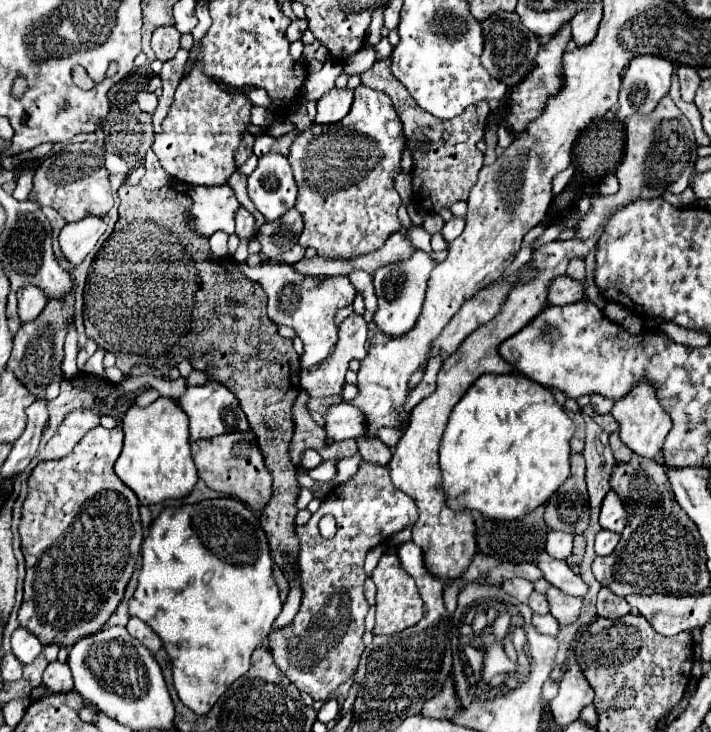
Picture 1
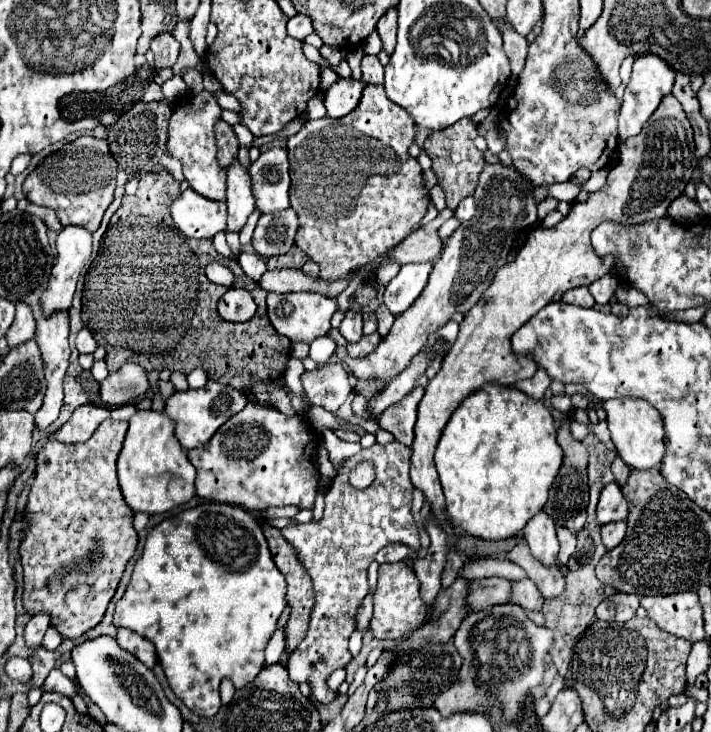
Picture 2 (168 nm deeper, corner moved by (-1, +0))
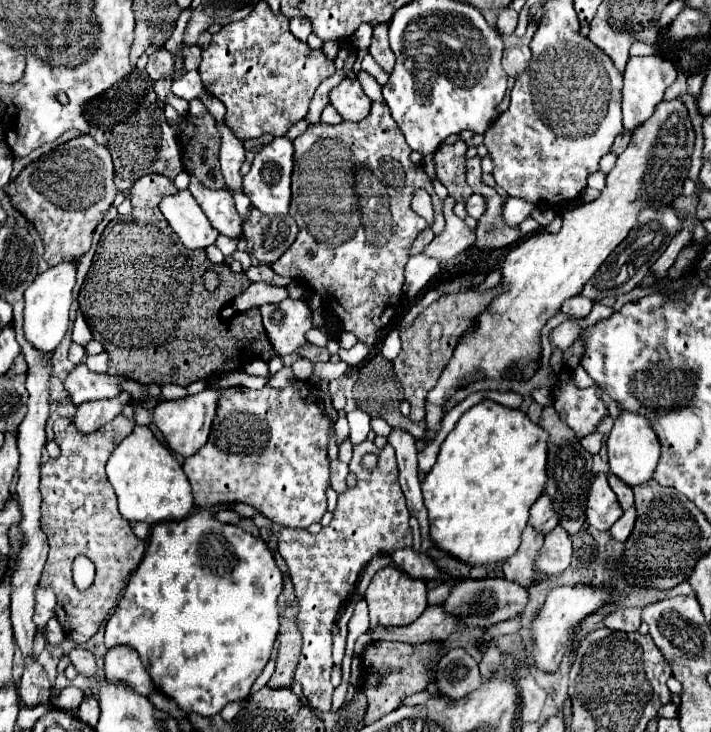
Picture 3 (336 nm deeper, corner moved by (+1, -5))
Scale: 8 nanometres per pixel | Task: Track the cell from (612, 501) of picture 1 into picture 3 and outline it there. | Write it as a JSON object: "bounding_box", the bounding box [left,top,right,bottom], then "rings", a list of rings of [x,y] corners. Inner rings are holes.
{"bounding_box":[586,474,622,530],"rings":[[[596,474],[588,490],[586,502],[586,522],[596,530],[610,530],[612,524],[622,516],[622,508],[608,486],[606,474]]]}

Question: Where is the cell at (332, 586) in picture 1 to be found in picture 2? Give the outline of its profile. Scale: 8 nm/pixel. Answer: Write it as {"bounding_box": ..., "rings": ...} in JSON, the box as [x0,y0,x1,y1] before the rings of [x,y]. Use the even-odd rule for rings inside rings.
{"bounding_box":[282,441,420,703],"rings":[[[398,441],[390,445],[376,443],[370,449],[362,449],[358,455],[350,457],[332,479],[326,491],[322,519],[282,529],[284,537],[296,549],[298,559],[310,573],[316,595],[308,635],[300,641],[300,647],[290,653],[286,669],[296,683],[310,685],[312,697],[318,703],[330,703],[336,697],[328,691],[326,679],[332,671],[344,669],[352,661],[348,639],[356,629],[356,611],[368,595],[366,569],[374,561],[374,555],[392,541],[406,543],[416,551],[420,549],[418,525],[412,515],[414,485],[408,475],[410,455],[412,451]],[[364,461],[374,465],[376,477],[366,489],[358,489],[350,483],[350,473]]]}

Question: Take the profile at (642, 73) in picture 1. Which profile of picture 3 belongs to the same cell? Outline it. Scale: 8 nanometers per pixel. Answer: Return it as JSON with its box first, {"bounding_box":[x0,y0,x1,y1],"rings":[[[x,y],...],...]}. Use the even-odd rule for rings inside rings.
{"bounding_box":[622,54,676,130],"rings":[[[654,54],[654,56],[632,56],[624,70],[624,88],[622,88],[622,114],[624,114],[624,128],[634,130],[638,124],[646,122],[654,106],[664,98],[666,88],[676,80],[676,66],[670,60]]]}

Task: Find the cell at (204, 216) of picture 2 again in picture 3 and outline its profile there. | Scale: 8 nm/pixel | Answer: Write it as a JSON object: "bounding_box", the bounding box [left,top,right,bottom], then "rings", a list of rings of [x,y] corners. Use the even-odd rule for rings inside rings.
{"bounding_box":[160,190,218,250],"rings":[[[190,190],[166,196],[160,202],[160,212],[188,250],[208,248],[218,238],[218,232],[210,226],[208,218],[204,216]]]}

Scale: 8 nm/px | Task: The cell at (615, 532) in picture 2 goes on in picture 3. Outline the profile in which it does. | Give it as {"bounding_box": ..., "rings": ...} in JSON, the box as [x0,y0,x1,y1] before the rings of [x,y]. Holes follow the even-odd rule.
{"bounding_box":[610,506,636,542],"rings":[[[632,506],[632,508],[628,508],[628,510],[622,514],[622,518],[610,528],[612,538],[618,540],[618,542],[624,542],[624,540],[630,536],[632,528],[634,528],[634,520],[636,520],[636,508]]]}

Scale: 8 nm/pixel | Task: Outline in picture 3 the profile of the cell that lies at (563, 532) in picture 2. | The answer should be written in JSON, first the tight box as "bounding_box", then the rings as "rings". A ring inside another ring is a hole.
{"bounding_box":[538,526,572,576],"rings":[[[556,526],[546,534],[542,552],[538,552],[538,576],[558,576],[562,574],[572,558],[572,544],[570,536],[562,530],[562,526]]]}

